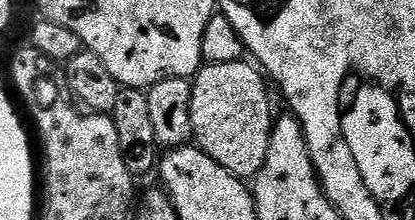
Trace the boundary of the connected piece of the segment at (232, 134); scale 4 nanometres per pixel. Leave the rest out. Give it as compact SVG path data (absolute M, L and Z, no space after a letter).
M239 61L228 65L205 64L202 70L192 79L192 129L193 142L216 165L224 165L228 173L243 181L253 180L264 165L264 157L268 157L270 132L272 130L272 108L270 106L270 91L263 72L253 62Z

